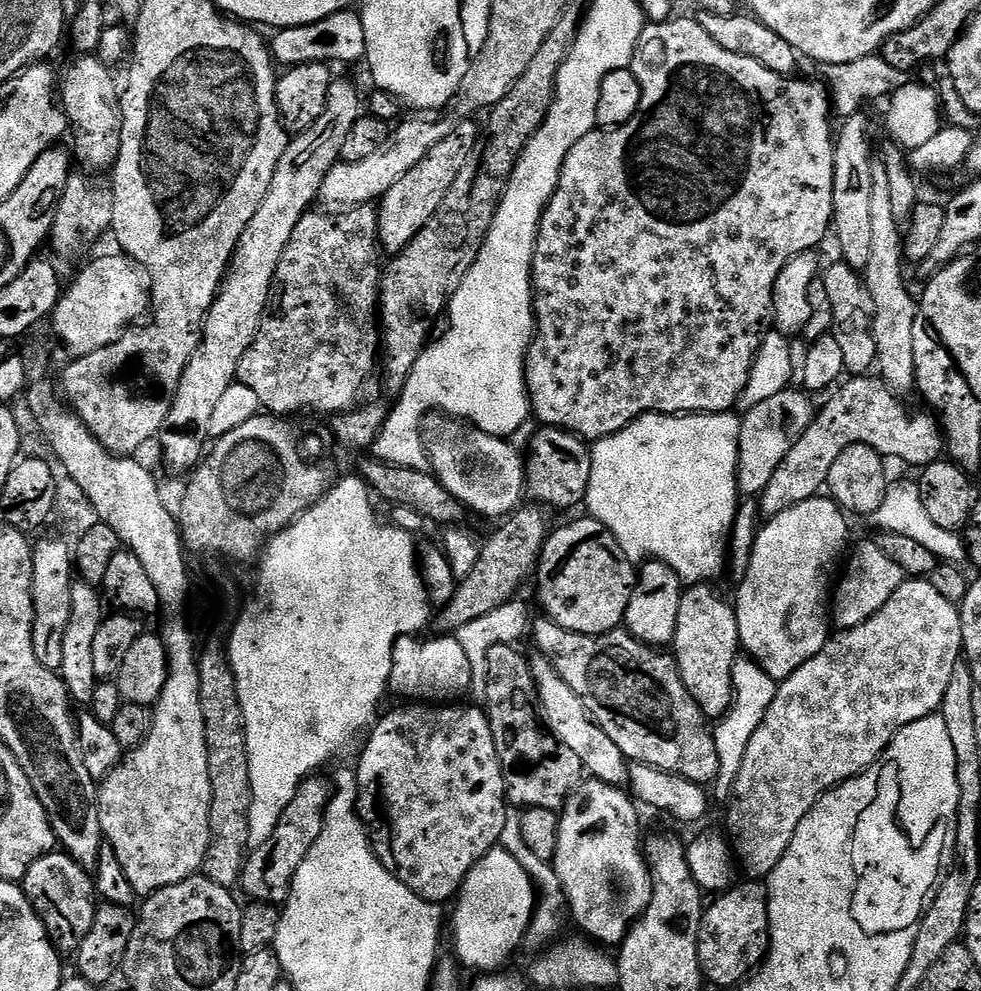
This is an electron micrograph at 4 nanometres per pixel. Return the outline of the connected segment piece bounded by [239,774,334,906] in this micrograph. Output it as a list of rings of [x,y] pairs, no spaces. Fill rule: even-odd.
[[[312,774],[301,782],[268,840],[247,853],[239,887],[244,888],[249,901],[280,906],[288,899],[288,891],[298,874],[298,866],[302,866],[306,854],[310,854],[314,842],[318,842],[318,834],[322,834],[324,829],[324,814],[332,801],[333,785],[320,775],[324,774]]]

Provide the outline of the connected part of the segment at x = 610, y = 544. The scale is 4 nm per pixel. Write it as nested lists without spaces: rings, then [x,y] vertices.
[[[583,519],[562,525],[545,540],[534,581],[540,587],[540,604],[547,619],[571,632],[601,636],[623,625],[638,572],[602,522]]]

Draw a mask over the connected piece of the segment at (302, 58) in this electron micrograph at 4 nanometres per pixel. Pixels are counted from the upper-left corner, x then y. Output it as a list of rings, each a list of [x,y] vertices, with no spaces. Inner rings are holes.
[[[359,11],[335,12],[318,22],[302,26],[281,28],[270,40],[270,51],[277,65],[284,64],[285,69],[297,68],[299,64],[356,64],[368,55],[366,50],[366,30],[362,26]]]

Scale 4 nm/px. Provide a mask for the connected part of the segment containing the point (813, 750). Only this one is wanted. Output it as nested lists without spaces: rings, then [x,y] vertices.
[[[908,578],[874,618],[857,628],[837,631],[810,662],[777,687],[776,697],[746,747],[728,804],[726,835],[739,867],[748,875],[745,877],[767,878],[782,862],[798,822],[825,792],[875,764],[902,726],[941,711],[950,676],[963,650],[959,607],[946,602],[934,590],[931,579]]]

